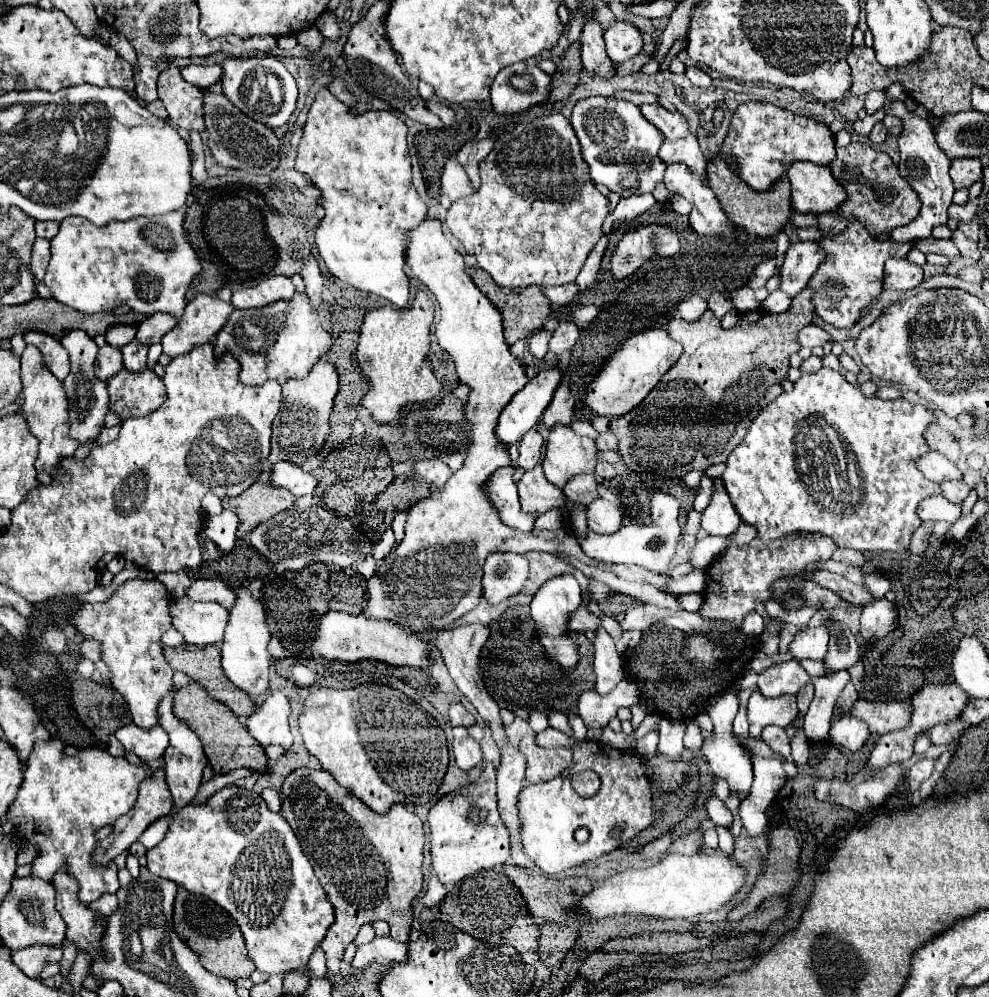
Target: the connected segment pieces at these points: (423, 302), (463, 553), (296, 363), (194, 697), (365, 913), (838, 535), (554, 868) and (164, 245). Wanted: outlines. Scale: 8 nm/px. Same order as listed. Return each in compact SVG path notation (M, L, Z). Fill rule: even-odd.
M416 290L416 298L408 308L378 308L364 316L358 340L358 366L368 382L368 392L360 400L378 422L392 422L398 410L408 402L434 398L442 384L434 372L424 366L430 352L430 328L434 320L434 302L424 290Z
M424 218L418 228L406 234L406 266L408 272L418 278L440 304L440 322L436 324L436 338L442 350L446 350L462 382L470 386L468 410L466 416L472 420L472 446L466 454L464 468L452 474L446 482L440 498L426 498L414 504L408 510L408 520L404 528L402 542L394 548L394 554L420 554L420 562L398 562L398 560L376 560L378 570L364 570L366 594L360 606L360 614L370 618L384 618L390 622L400 622L408 626L408 592L416 590L416 632L424 626L442 626L450 624L482 598L482 566L488 554L492 552L514 552L524 554L528 550L560 552L572 556L586 566L594 566L606 572L614 572L622 580L634 580L642 584L652 584L658 590L666 590L668 576L644 570L640 566L604 566L602 562L592 562L574 538L570 530L558 532L520 532L500 522L496 510L488 504L488 498L482 494L484 482L496 468L510 466L508 450L496 440L494 426L502 408L512 400L512 396L528 382L524 368L516 356L510 354L508 344L502 334L502 316L494 304L474 286L472 278L466 274L464 258L456 252L442 232L442 222L438 218ZM494 530L500 530L496 536ZM470 544L476 546L476 554L470 554ZM398 566L398 568L396 568Z
M296 292L288 302L272 302L272 306L262 306L256 310L234 310L214 340L216 356L226 350L232 352L242 364L240 380L250 386L260 386L270 378L278 382L304 378L332 348L332 334L326 330L330 318L330 302L322 302L320 310L312 310L312 304L304 292Z
M194 680L184 688L176 688L172 710L174 710L176 718L186 722L196 732L196 736L202 740L206 758L216 774L226 774L226 772L230 772L234 768L242 768L242 766L258 770L258 772L264 770L266 754L260 748L260 744L248 734L248 730L238 722L236 714L228 706L212 700L210 696L208 696L208 706L206 706L206 690L200 684L196 684Z
M308 766L298 768L286 776L282 784L282 816L288 820L290 828L300 840L302 850L310 860L336 912L336 920L320 944L328 960L328 970L332 974L338 972L344 948L356 938L364 922L386 920L392 928L392 938L398 942L408 942L410 924L412 924L412 900L422 890L422 848L424 848L422 820L414 812L410 812L404 804L392 804L388 814L376 814L364 802L360 802L352 792L342 788L332 778L332 774Z
M820 368L818 372L812 374L802 374L796 382L794 382L794 390L792 392L782 392L774 402L770 402L754 420L752 426L744 438L744 442L740 442L740 446L736 446L736 450L732 450L732 454L726 460L726 470L722 474L724 486L728 490L730 502L736 508L736 512L740 514L740 520L744 520L746 524L754 526L758 530L758 538L762 542L772 542L776 538L786 538L788 534L794 532L820 532L828 538L832 538L840 548L852 548L852 550L860 550L860 552L872 552L872 550L886 550L886 552L906 552L910 546L910 540L920 524L920 518L916 514L918 502L930 494L938 494L940 488L938 484L930 482L924 478L924 474L916 468L916 458L920 454L930 452L926 440L924 440L924 430L926 426L934 422L932 410L920 404L910 404L908 400L880 400L880 398L866 398L860 388L848 384L844 380L844 376L836 370L828 370L828 368Z
M548 728L536 734L540 746L568 746L574 756L572 770L594 770L598 772L602 786L592 798L582 798L570 786L570 776L556 776L548 782L528 784L518 798L518 818L520 818L520 844L526 856L546 874L556 876L558 872L578 866L582 862L594 860L600 854L616 850L620 844L634 838L640 830L652 822L652 792L650 780L644 774L644 760L636 752L614 750L602 742L576 742L572 736ZM586 826L590 830L590 840L580 844L574 840L574 830Z
M168 212L156 218L132 218L126 222L108 222L106 226L94 226L92 222L72 216L60 222L58 234L52 238L52 260L44 276L46 288L52 292L52 298L72 306L84 314L112 312L116 306L130 306L138 314L168 312L180 316L186 306L186 292L192 278L200 272L200 262L196 250L186 242L182 230L184 212Z

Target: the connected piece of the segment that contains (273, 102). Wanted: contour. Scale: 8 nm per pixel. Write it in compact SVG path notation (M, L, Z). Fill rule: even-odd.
M228 58L224 64L224 78L222 78L222 90L228 94L230 102L238 108L242 108L244 114L252 116L258 122L268 122L268 126L284 126L290 118L290 114L296 108L296 82L288 72L284 70L282 64L278 64L276 58L246 58L246 60L236 60ZM260 68L260 72L258 72ZM258 72L258 86L254 86Z

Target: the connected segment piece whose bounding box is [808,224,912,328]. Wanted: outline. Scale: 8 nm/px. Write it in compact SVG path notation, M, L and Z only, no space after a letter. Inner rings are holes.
M848 224L840 236L820 242L820 248L826 254L826 262L820 264L808 282L808 288L814 294L814 310L824 322L836 328L848 328L858 320L860 310L882 292L884 262L888 258L906 258L912 244L896 244L890 240L880 242L874 240L864 226Z

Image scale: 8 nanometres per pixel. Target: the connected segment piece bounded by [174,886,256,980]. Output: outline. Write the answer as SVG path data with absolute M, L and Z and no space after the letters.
M182 886L178 888L178 896L174 902L174 930L176 934L200 956L202 966L222 978L236 980L236 978L248 978L256 968L252 960L246 956L244 940L240 938L240 930L234 930L224 922L224 912L214 910L194 910L194 894L186 892Z

